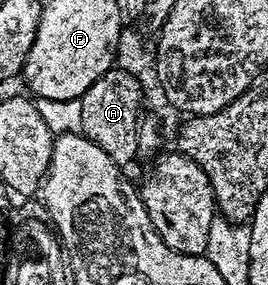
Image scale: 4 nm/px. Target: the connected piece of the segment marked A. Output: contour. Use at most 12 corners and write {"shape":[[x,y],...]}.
{"shape":[[102,73],[79,99],[82,134],[110,161],[137,158],[139,82]]}

